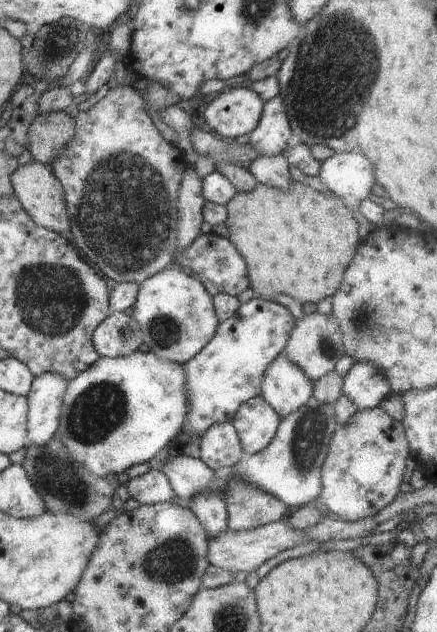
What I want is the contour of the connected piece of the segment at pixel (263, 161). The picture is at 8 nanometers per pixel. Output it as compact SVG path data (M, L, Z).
M283 153L255 157L247 167L257 182L284 190L293 181Z

